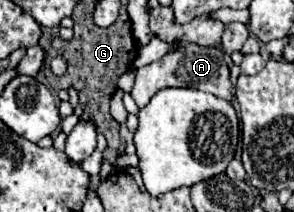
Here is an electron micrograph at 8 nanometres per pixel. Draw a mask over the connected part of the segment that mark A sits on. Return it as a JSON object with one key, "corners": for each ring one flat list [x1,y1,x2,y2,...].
{"corners":[[184,47,184,51,176,49,166,53,162,59,140,67,136,73,136,83,132,87,132,99,136,105,142,109,148,105,148,101,158,93,160,89,166,87,190,87,190,89,200,89,206,93,212,93,222,99,230,99,230,71,228,65,224,63,224,53,216,47]]}

